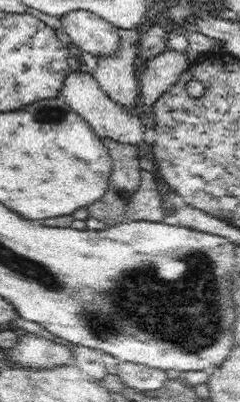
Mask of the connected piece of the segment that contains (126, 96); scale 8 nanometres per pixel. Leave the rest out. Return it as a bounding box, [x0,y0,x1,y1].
[93,29,142,112]

